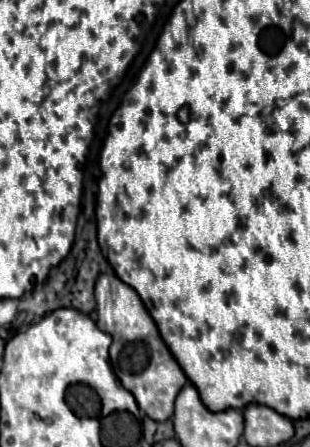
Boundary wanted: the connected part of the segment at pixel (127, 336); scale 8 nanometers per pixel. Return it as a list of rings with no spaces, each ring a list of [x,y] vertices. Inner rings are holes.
[[[102,273],[94,287],[94,297],[98,307],[98,327],[108,331],[114,339],[110,345],[110,361],[116,369],[122,385],[136,397],[140,409],[154,421],[166,421],[172,417],[172,405],[176,393],[186,385],[188,377],[182,373],[176,359],[172,359],[168,347],[158,335],[158,327],[148,315],[138,293],[122,283],[114,273]],[[166,409],[166,417],[164,417]]]

